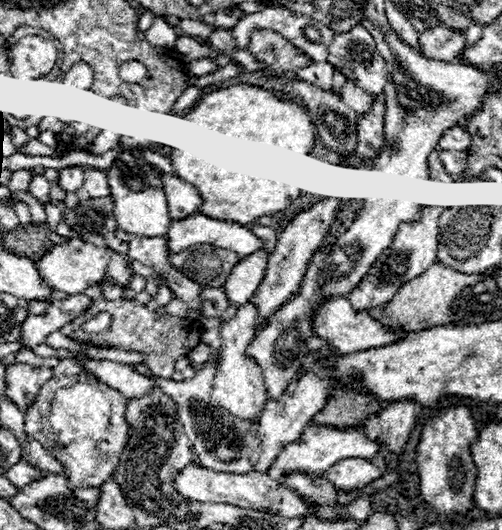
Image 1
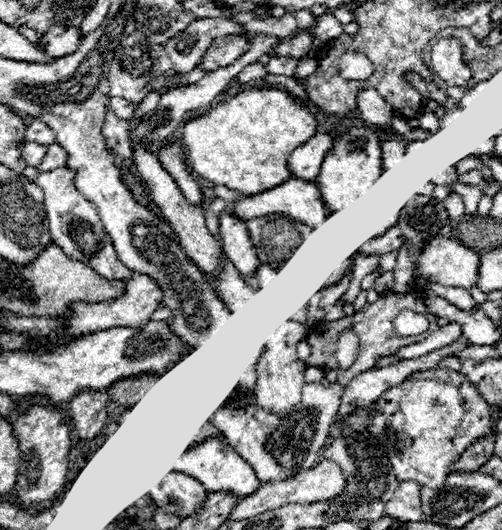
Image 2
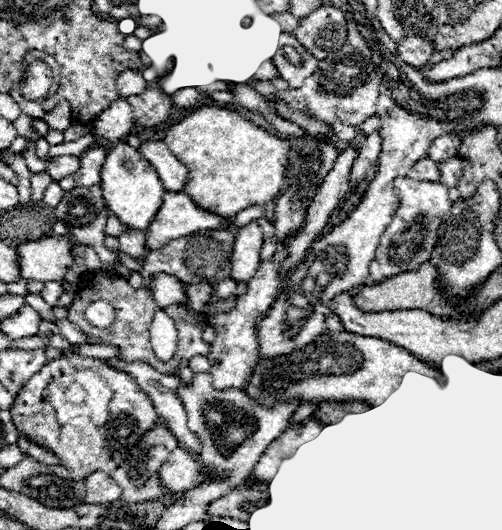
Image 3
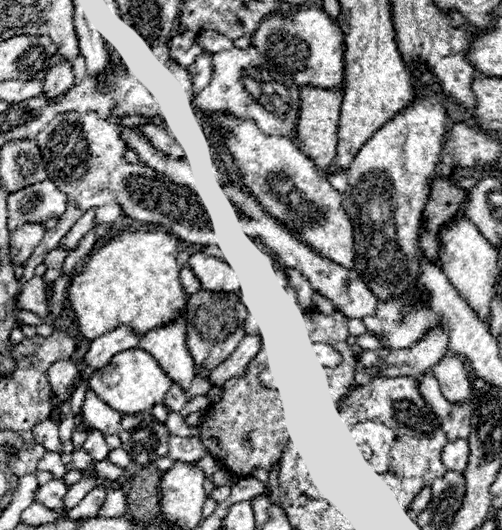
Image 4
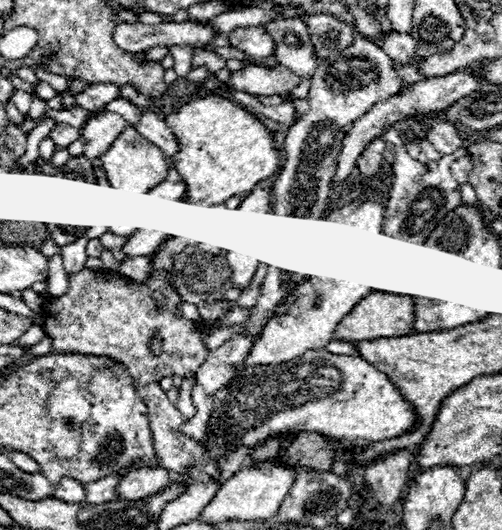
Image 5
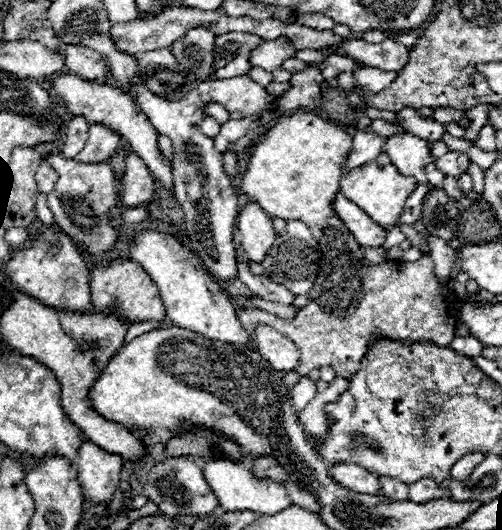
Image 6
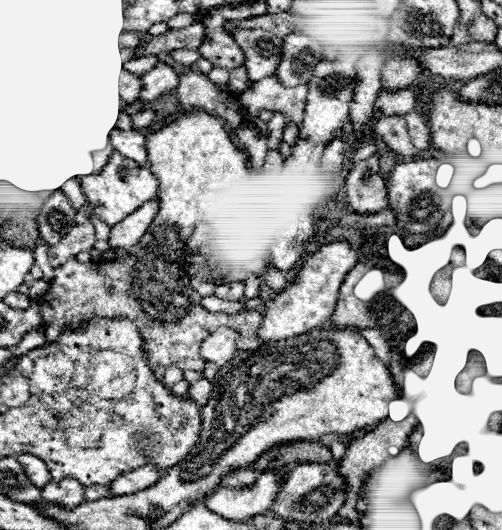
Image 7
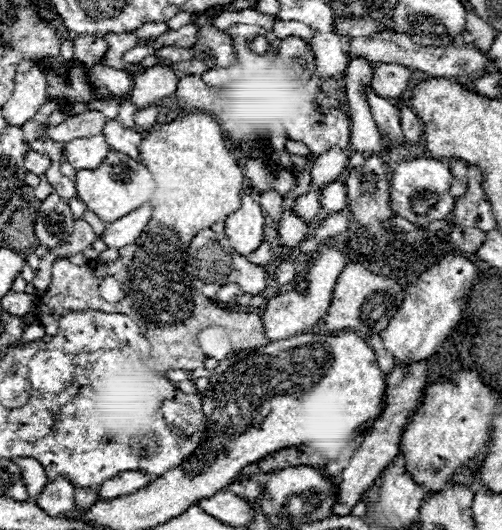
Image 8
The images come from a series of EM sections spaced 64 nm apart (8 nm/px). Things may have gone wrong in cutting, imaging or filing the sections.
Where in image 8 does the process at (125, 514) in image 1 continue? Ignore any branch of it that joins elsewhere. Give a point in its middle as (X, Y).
(57, 500)

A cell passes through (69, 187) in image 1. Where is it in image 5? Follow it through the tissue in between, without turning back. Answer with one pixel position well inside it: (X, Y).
(63, 134)

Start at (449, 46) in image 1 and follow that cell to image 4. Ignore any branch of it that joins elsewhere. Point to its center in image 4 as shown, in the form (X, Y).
(57, 80)

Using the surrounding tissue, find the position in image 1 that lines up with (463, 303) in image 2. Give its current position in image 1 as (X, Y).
(44, 308)

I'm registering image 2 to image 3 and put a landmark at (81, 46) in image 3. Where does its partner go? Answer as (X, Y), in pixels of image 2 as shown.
(403, 29)

